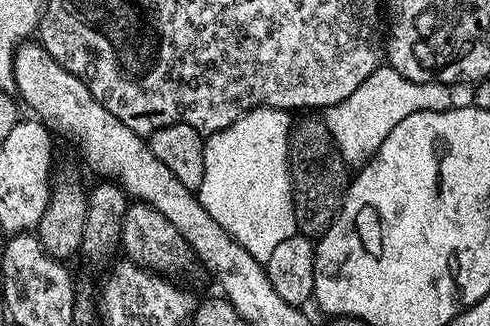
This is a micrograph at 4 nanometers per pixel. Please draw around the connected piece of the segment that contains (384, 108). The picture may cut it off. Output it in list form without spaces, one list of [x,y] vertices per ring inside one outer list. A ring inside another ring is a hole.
[[[380,65],[352,97],[344,97],[344,101],[325,108],[324,122],[347,168],[361,169],[373,159],[384,137],[388,137],[404,117],[421,111],[448,111],[455,106],[456,99],[450,91],[453,90],[447,84],[408,81],[408,77],[396,73],[394,67]]]

